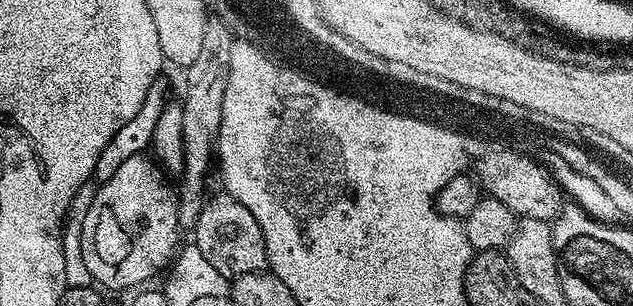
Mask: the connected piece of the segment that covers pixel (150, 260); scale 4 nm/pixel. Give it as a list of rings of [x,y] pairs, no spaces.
[[[144,153],[133,154],[132,156],[130,156],[130,158],[125,158],[123,161],[121,161],[121,163],[119,164],[119,168],[115,172],[115,176],[111,176],[111,180],[107,180],[106,182],[100,183],[100,185],[98,185],[96,187],[96,194],[94,196],[94,200],[91,201],[91,206],[87,211],[86,219],[83,220],[83,230],[82,230],[83,262],[85,264],[87,264],[87,269],[90,272],[90,276],[92,278],[92,281],[94,283],[96,283],[96,285],[98,287],[104,288],[103,286],[106,286],[106,288],[109,290],[125,290],[128,288],[128,286],[137,286],[137,285],[138,285],[137,287],[140,287],[142,284],[145,284],[145,283],[140,284],[140,282],[145,282],[148,280],[148,278],[155,277],[156,274],[159,273],[161,269],[163,269],[162,271],[164,271],[166,269],[166,267],[168,267],[170,265],[170,263],[173,262],[175,255],[178,253],[179,243],[177,244],[177,241],[179,241],[181,238],[181,214],[179,211],[177,211],[177,194],[175,191],[172,190],[171,187],[169,187],[168,180],[164,178],[164,176],[166,177],[166,175],[163,173],[162,167],[160,165],[158,165],[158,163],[156,161],[154,161],[154,159],[152,157],[149,157],[150,159],[145,158],[145,157],[146,157],[146,155]]]

